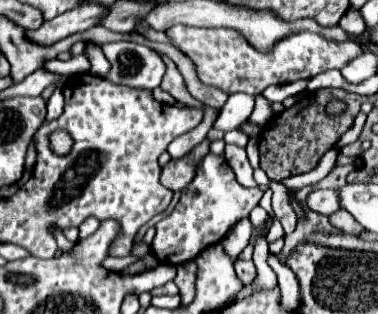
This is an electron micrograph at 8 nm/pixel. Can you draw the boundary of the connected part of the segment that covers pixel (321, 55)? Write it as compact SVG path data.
M174 26L166 30L172 46L188 56L194 62L196 76L202 84L216 86L228 94L246 92L246 94L260 94L270 84L288 84L296 80L310 80L320 72L342 68L352 58L360 56L362 50L356 42L330 42L314 32L294 32L278 44L270 52L258 52L252 48L246 38L232 30L232 28L186 28Z

